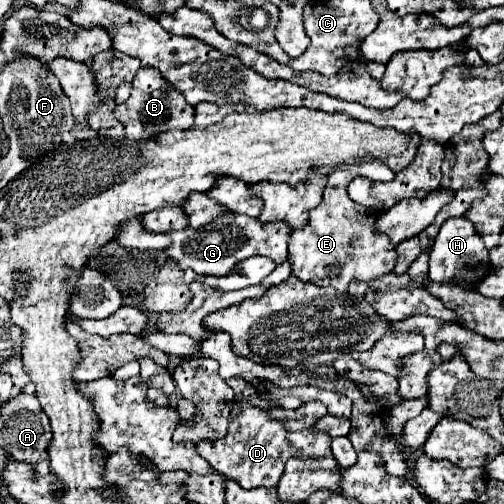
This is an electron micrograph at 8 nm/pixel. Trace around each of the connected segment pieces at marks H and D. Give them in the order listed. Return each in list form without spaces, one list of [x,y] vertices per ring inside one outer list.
[[[452,217],[440,227],[440,233],[434,239],[434,247],[430,253],[430,279],[438,283],[446,281],[474,281],[480,277],[486,277],[490,273],[490,255],[488,249],[482,245],[482,237],[476,233],[474,225],[466,217]]]
[[[238,403],[230,411],[228,435],[218,441],[200,441],[196,445],[198,453],[222,475],[234,479],[242,489],[254,487],[276,487],[284,465],[290,457],[328,457],[332,455],[330,437],[324,431],[302,429],[288,431],[282,419],[270,417],[264,409],[250,403]]]

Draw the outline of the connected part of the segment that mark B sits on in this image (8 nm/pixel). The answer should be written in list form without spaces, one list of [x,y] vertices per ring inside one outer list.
[[[142,67],[132,81],[132,95],[126,103],[116,105],[116,119],[124,125],[124,133],[132,141],[150,141],[170,129],[190,129],[194,125],[194,107],[176,91],[156,69]]]

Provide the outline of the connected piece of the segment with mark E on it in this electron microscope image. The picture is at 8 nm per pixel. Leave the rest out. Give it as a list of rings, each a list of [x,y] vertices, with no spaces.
[[[360,163],[336,169],[328,177],[322,203],[310,211],[308,225],[294,231],[288,241],[288,261],[292,263],[294,275],[298,279],[318,287],[332,285],[338,291],[346,291],[352,279],[370,281],[374,277],[392,273],[396,265],[396,247],[384,233],[376,231],[377,214],[364,214],[364,209],[360,209],[360,205],[348,197],[346,188],[354,177],[366,177],[370,181],[392,181],[394,173],[364,173]]]

